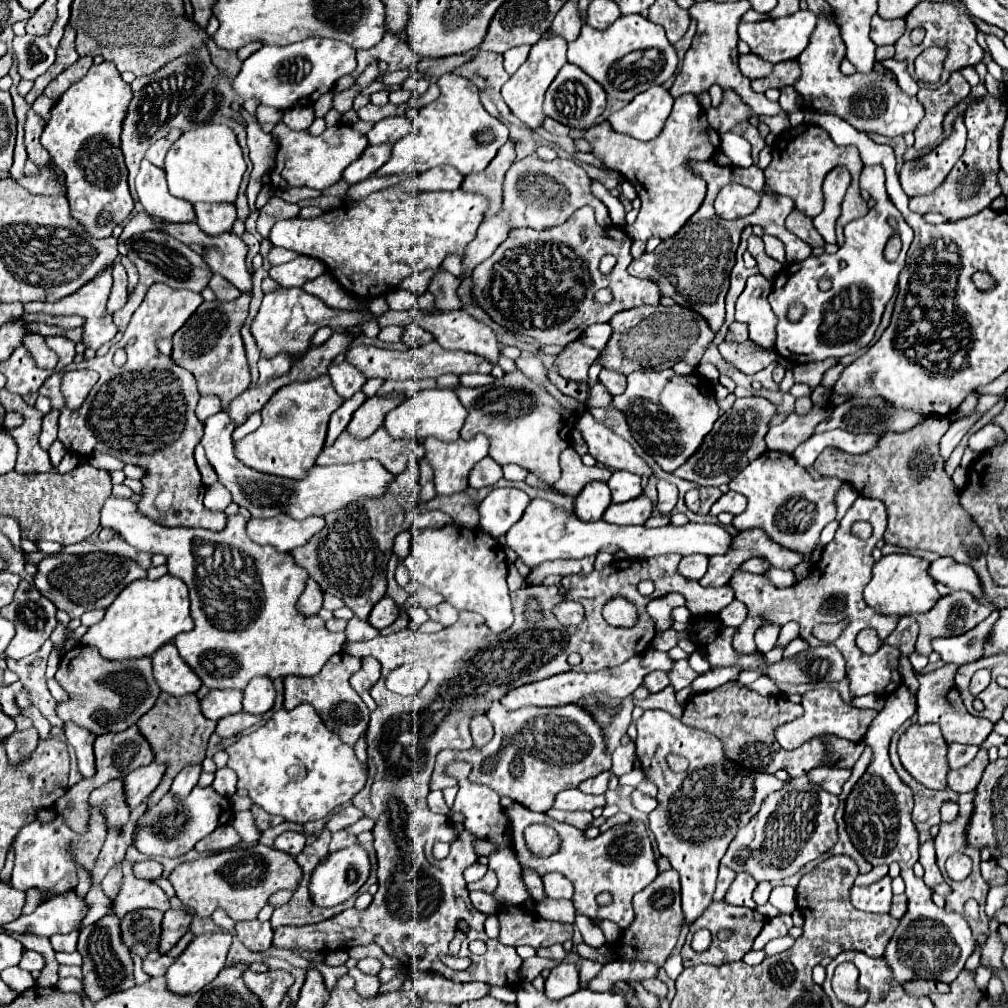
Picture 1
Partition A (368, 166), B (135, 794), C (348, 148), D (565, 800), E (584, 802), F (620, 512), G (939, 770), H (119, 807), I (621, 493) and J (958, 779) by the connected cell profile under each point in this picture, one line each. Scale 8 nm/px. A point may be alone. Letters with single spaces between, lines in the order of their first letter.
A
B
C
D E
F
G
H
I
J

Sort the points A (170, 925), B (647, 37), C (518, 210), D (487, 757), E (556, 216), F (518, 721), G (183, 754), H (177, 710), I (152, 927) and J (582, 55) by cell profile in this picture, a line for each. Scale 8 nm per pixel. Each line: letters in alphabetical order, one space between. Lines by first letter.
A
B J
C E
D F
G H
I

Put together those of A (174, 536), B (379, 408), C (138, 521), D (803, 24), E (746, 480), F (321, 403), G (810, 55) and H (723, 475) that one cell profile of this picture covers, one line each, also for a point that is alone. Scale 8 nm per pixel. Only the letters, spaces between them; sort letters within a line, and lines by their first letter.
A C
B
D
E
F
G
H

